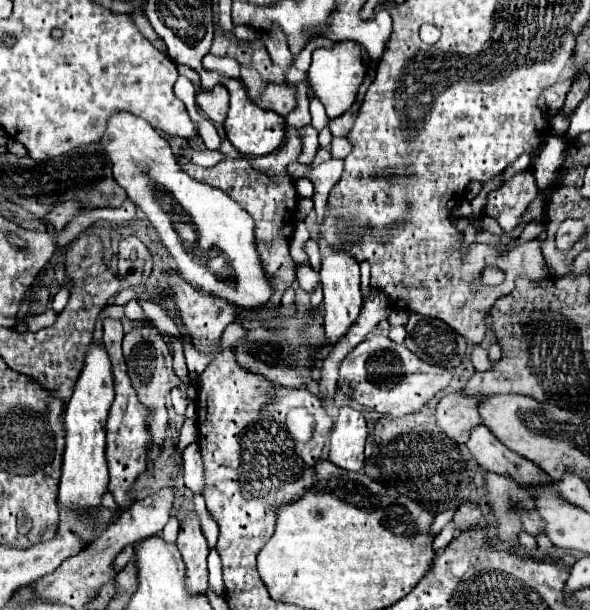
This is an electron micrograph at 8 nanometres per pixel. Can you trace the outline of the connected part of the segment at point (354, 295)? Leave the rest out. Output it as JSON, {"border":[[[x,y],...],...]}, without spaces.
{"border":[[[331,245],[321,247],[321,285],[323,285],[323,311],[325,311],[325,335],[331,341],[339,341],[347,329],[355,323],[361,311],[361,287],[359,287],[359,263],[347,251]]]}

